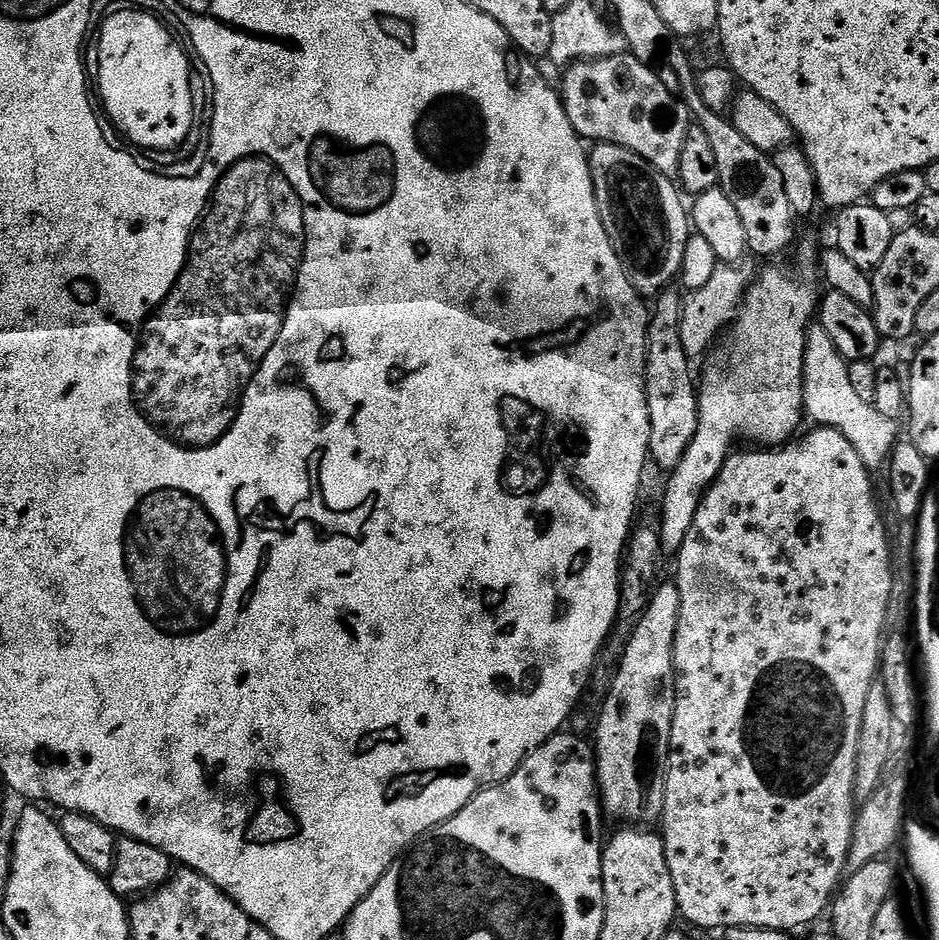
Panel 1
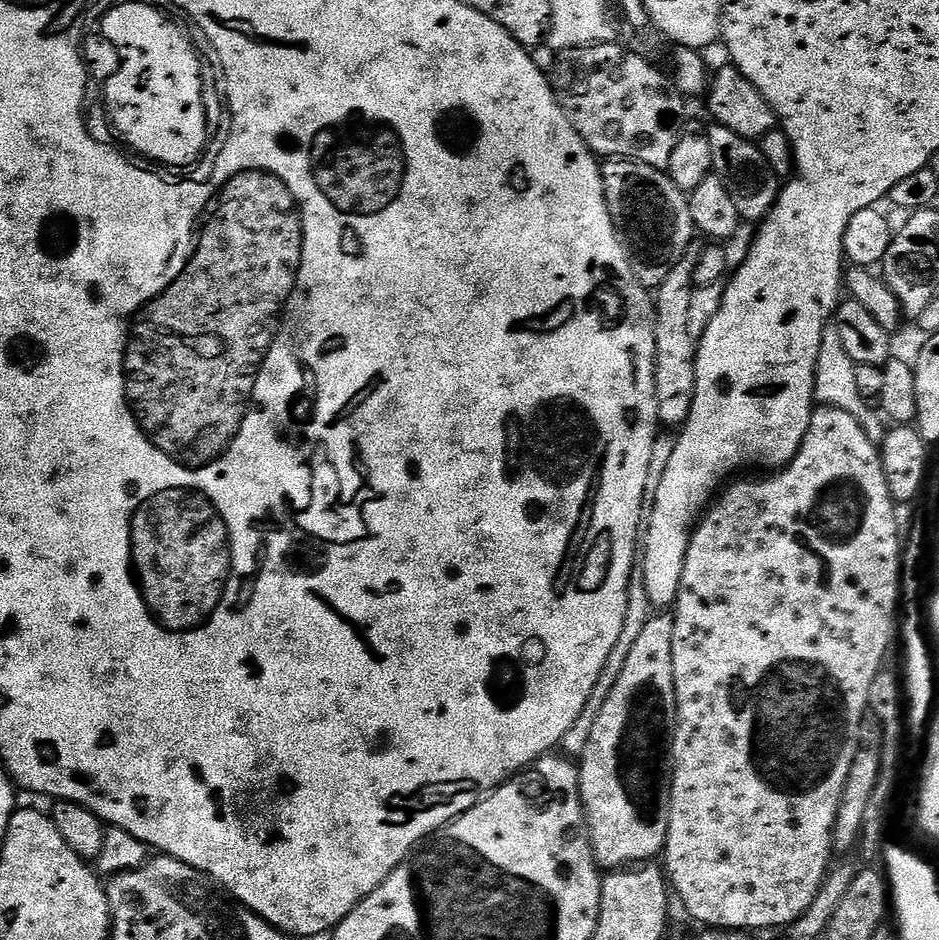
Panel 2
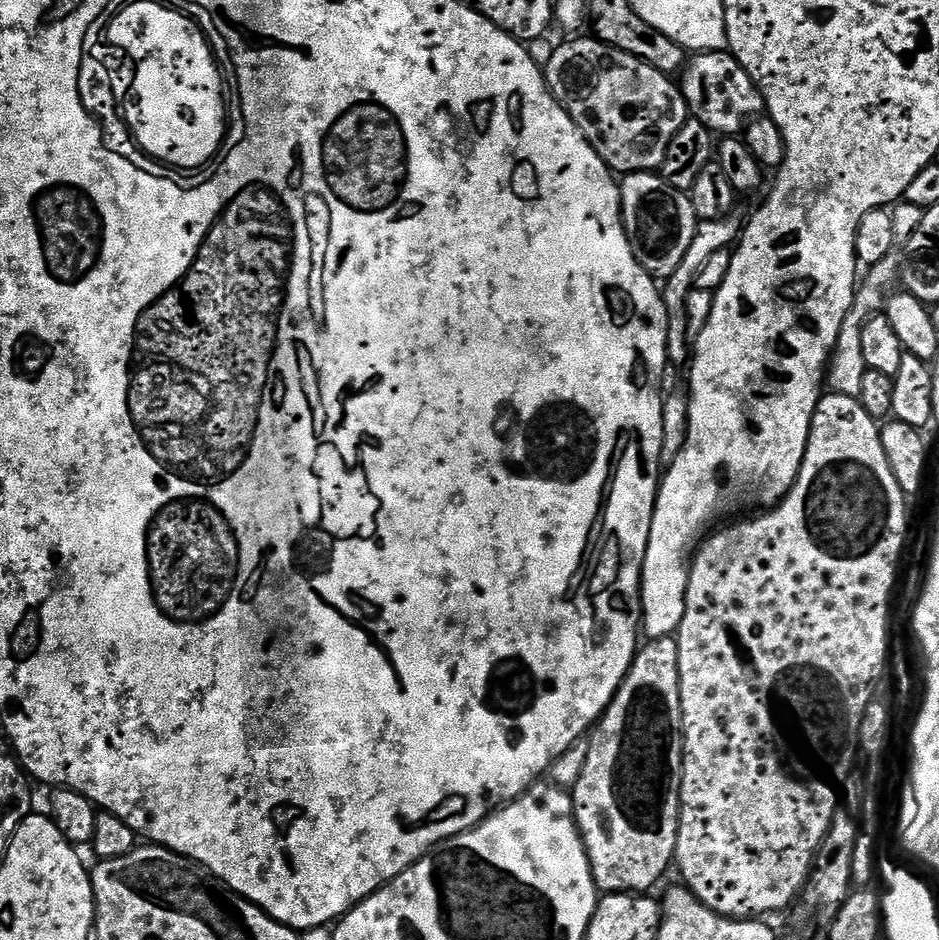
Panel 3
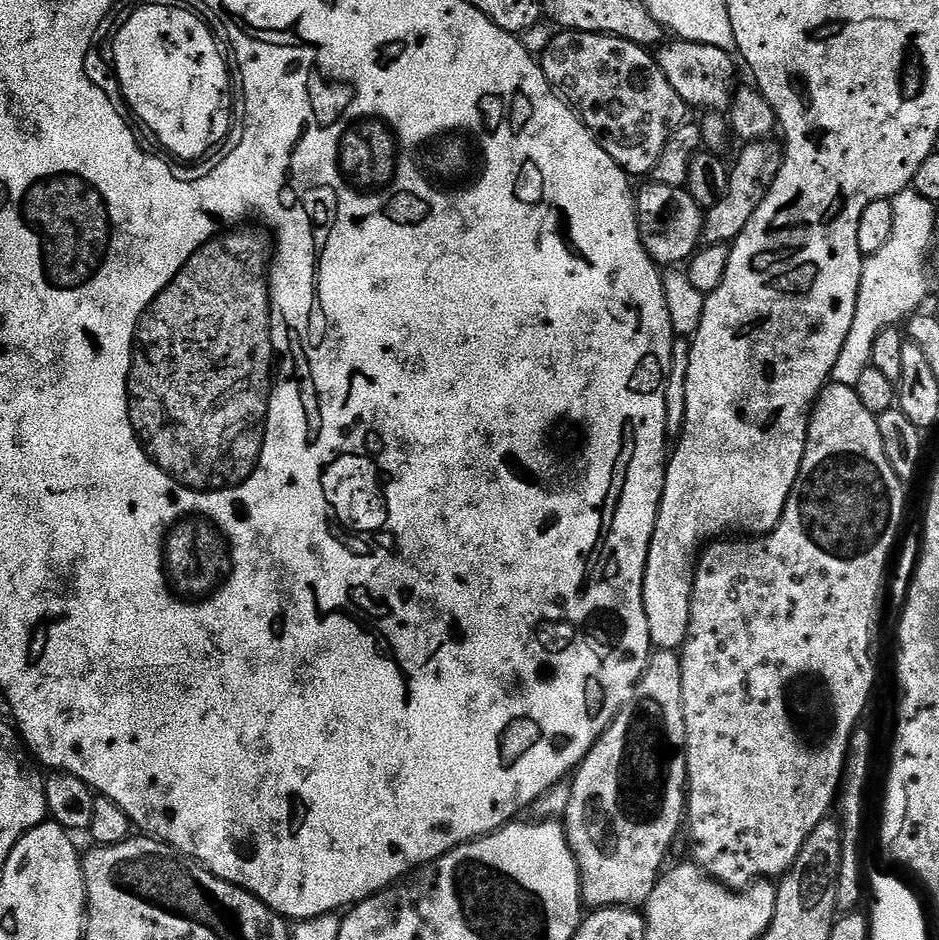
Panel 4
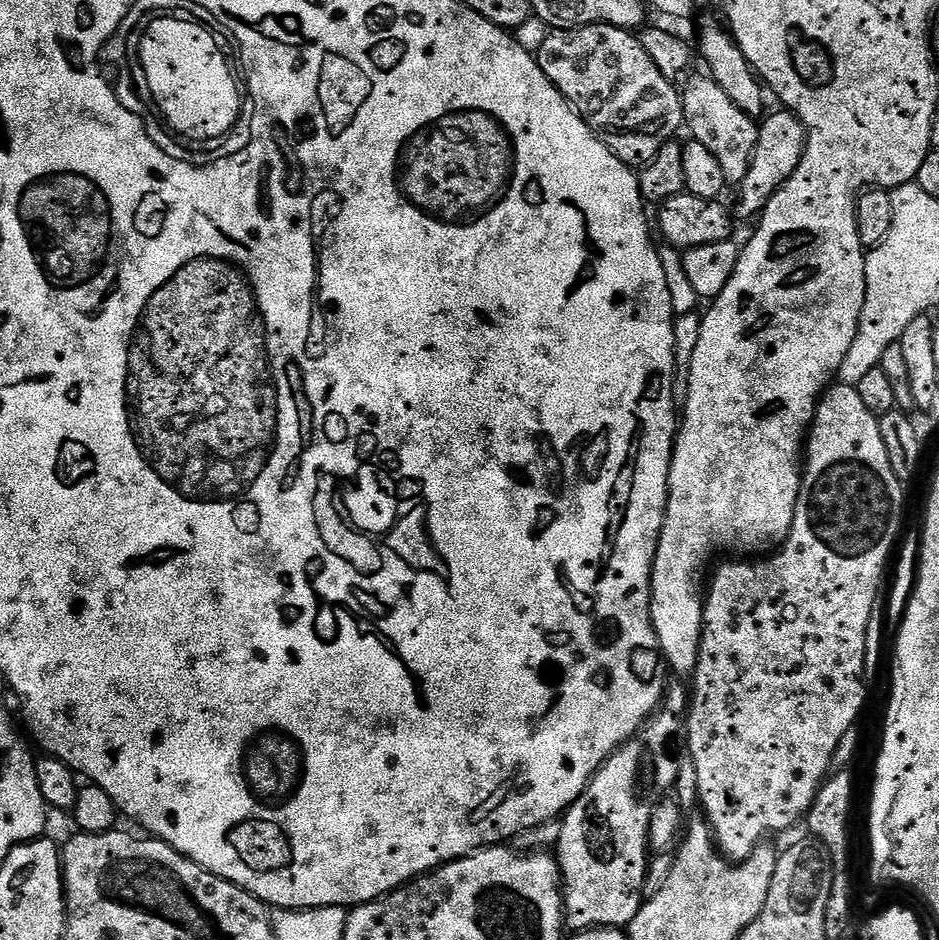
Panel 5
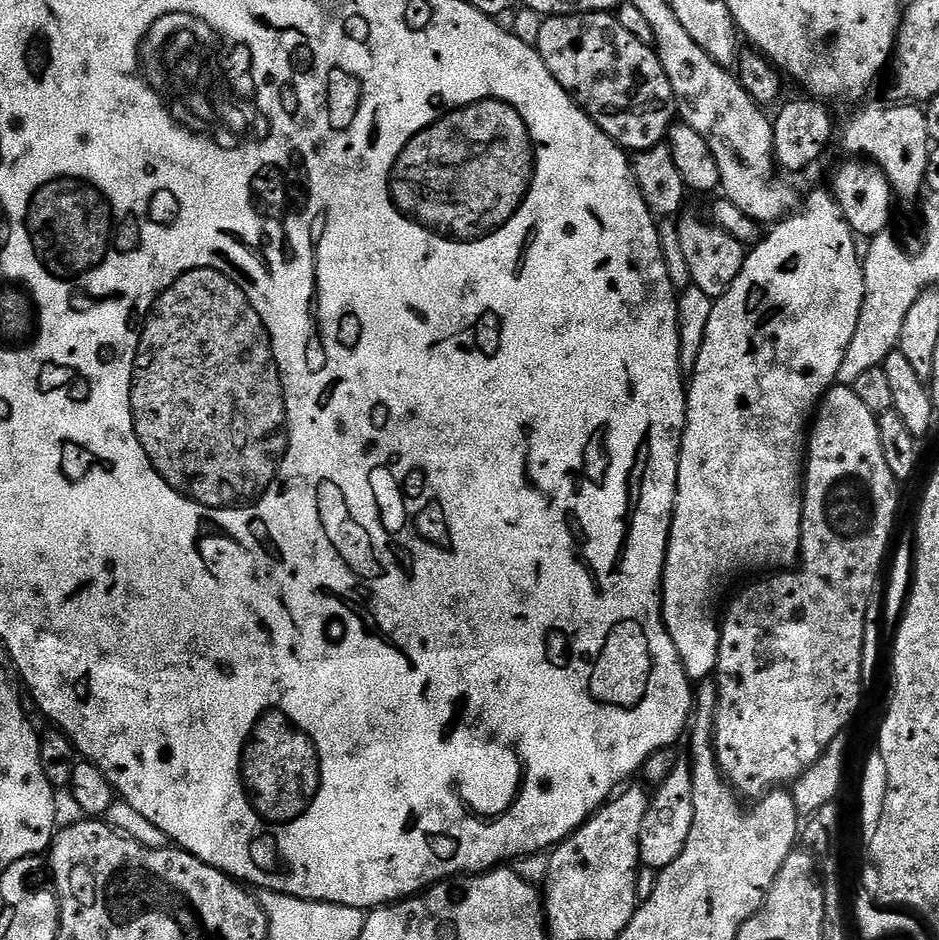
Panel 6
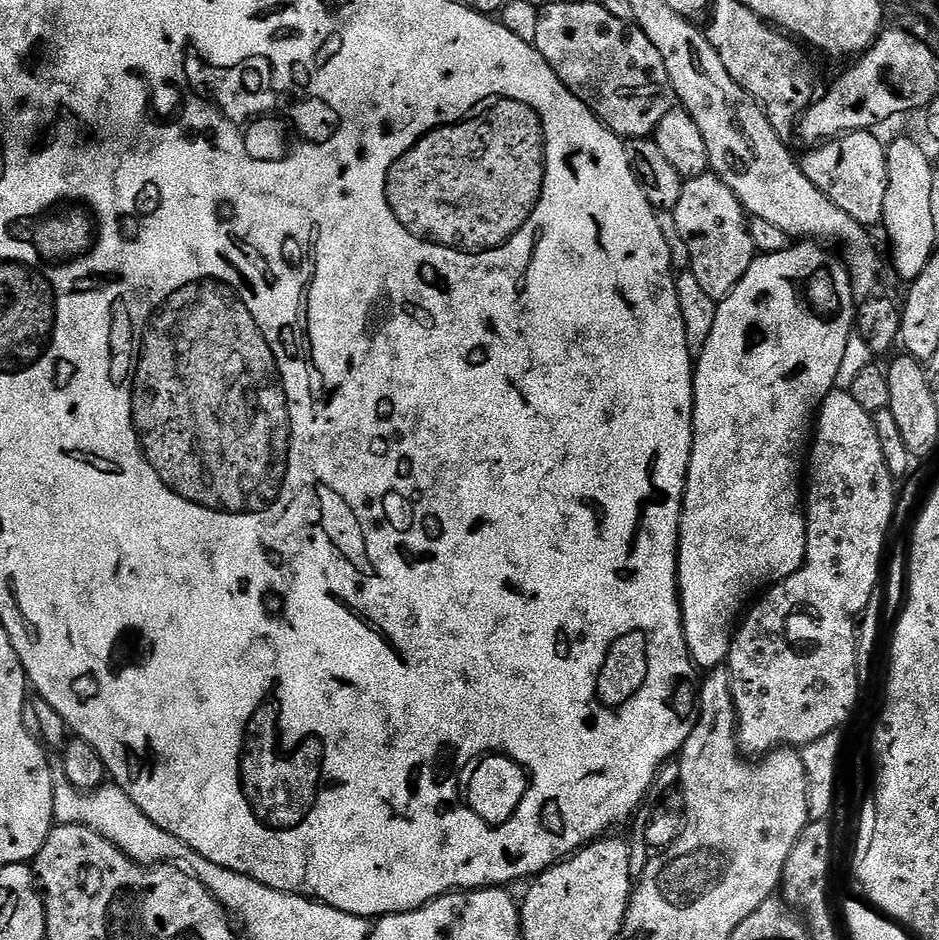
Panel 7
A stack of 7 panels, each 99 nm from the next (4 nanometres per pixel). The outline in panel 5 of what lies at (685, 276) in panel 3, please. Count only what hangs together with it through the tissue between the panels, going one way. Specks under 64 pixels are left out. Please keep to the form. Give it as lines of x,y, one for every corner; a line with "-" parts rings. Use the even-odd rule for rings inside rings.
779,110
769,111
758,124
758,142
752,151
750,166
746,170
746,176
738,185
740,192
740,212
744,216
759,217
770,198
782,187
798,170
798,162
802,162
806,133
800,119
792,112

